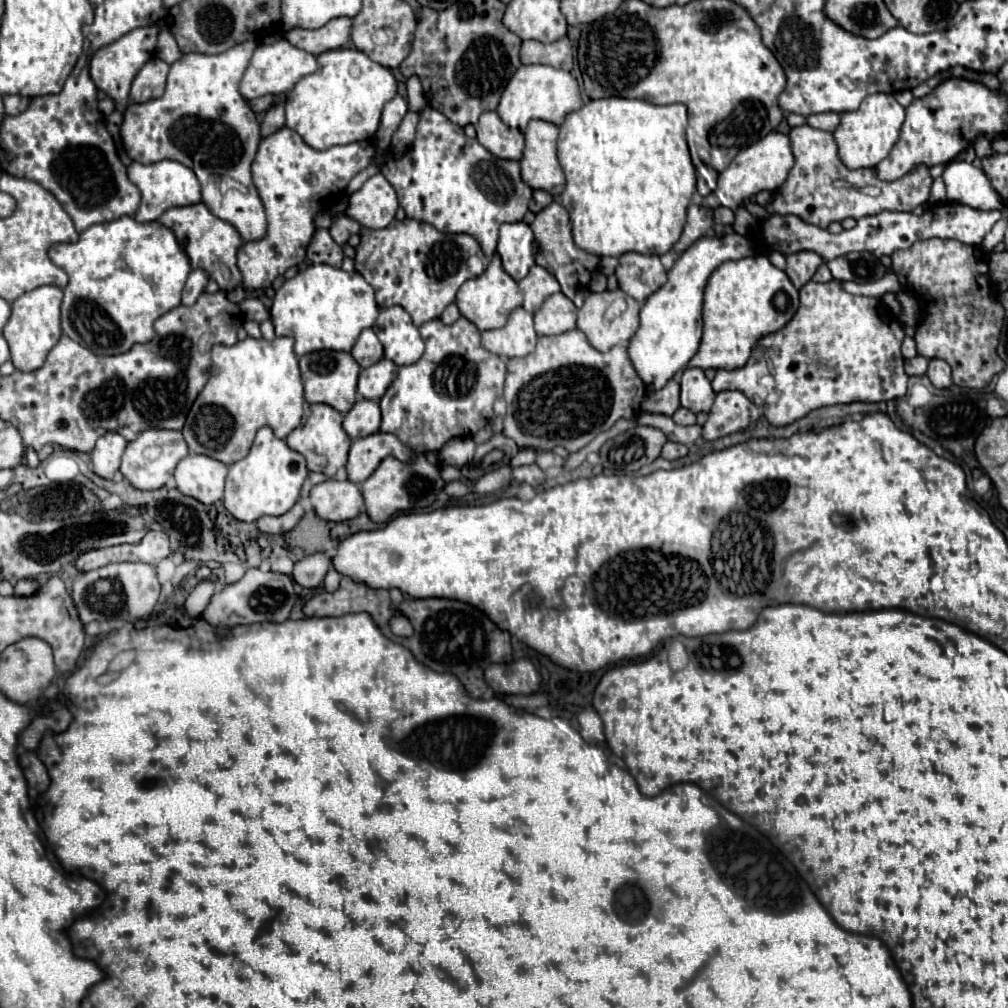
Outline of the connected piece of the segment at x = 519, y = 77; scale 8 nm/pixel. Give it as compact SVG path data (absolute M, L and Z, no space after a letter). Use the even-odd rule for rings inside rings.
M530 64L530 66L520 66L516 74L510 78L496 112L500 114L504 124L524 130L526 124L534 118L560 126L568 112L574 112L580 108L582 108L580 88L578 88L576 78L570 72L552 68L552 66L544 66L544 64Z

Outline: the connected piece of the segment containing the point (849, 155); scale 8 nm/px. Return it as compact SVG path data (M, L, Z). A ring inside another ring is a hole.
M870 94L862 100L860 108L854 112L844 112L840 116L840 126L834 138L840 148L840 158L848 168L872 168L880 164L894 144L900 140L900 128L904 122L904 108L896 102L894 94Z

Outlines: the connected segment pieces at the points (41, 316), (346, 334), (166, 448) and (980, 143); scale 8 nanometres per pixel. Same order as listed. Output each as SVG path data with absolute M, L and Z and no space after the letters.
M40 286L32 292L26 292L12 304L12 316L4 326L4 338L10 344L12 364L22 372L38 370L44 362L48 352L58 342L62 328L60 328L60 304L62 304L62 290L58 286Z
M310 264L292 280L286 280L276 292L270 318L276 336L290 336L296 340L296 354L304 356L316 350L350 352L362 330L372 328L378 318L378 304L372 286L358 272L344 272L328 264Z
M144 430L138 434L138 438L134 442L128 442L124 456L122 456L120 472L138 490L156 490L172 478L176 464L186 454L188 454L188 444L184 442L182 432L178 432L178 430Z
M978 136L978 138L974 140L974 148L976 148L976 156L978 156L978 158L984 158L984 156L994 154L994 150L990 148L990 140L984 138L984 136Z

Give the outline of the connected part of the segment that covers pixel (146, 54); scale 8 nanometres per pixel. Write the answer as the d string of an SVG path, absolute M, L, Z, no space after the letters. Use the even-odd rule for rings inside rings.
M160 20L158 24L148 26L148 28L136 28L128 34L124 34L120 40L100 48L90 60L90 76L92 76L94 84L116 102L116 108L120 112L124 112L128 106L128 94L130 94L130 84L132 84L134 76L156 52L156 36L158 36L158 30L162 24L164 24L164 20Z

